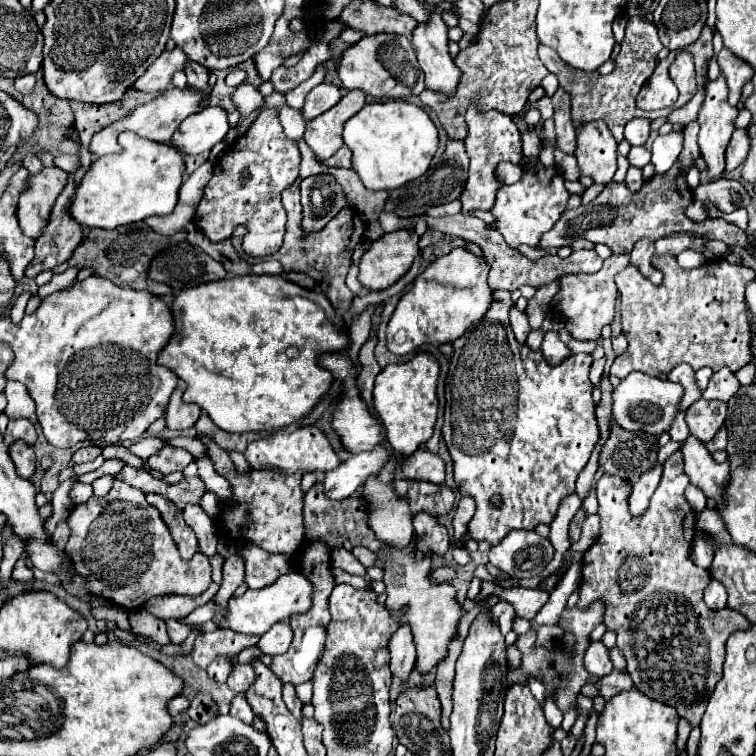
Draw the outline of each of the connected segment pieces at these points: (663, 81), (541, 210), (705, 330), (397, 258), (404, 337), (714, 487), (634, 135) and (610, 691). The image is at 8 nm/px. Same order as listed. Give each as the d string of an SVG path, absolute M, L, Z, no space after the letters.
M681 50L669 52L667 58L657 64L657 72L651 74L647 84L643 84L643 88L639 92L639 98L637 98L639 108L643 108L643 110L659 110L659 108L667 108L667 106L675 104L677 88L675 88L673 80L669 78L669 67L672 59L679 52Z
M525 158L521 164L525 166L527 176L521 178L517 184L503 186L503 190L499 190L499 194L497 194L497 202L491 210L491 214L497 218L497 230L503 234L505 242L515 250L523 244L537 248L541 236L545 232L549 232L555 226L555 222L561 218L567 198L569 198L569 192L563 186L563 176L559 170L555 170L555 168L547 170L547 168L539 166L539 162L535 166L529 166Z
M669 254L653 256L653 266L665 276L661 286L643 278L635 266L627 266L615 276L621 298L621 324L629 348L615 358L611 374L627 378L631 372L641 370L659 376L669 374L681 362L691 364L695 370L703 366L721 370L727 366L737 372L745 366L751 360L745 289L755 280L755 272L729 264L725 258L707 260L693 270L681 270L675 256Z
M395 230L375 240L359 264L359 280L369 290L395 284L419 254L419 236L413 230Z
M453 248L449 254L433 260L411 284L387 324L387 348L405 356L421 344L445 344L463 336L491 308L493 292L487 286L487 260L465 248Z
M689 436L685 442L681 442L683 456L685 456L685 470L693 486L701 488L703 494L717 504L717 510L721 512L725 506L725 482L729 480L729 464L717 464L707 448L695 438Z
M633 118L627 126L625 126L625 140L631 146L639 146L645 144L651 132L651 122L647 118Z
M613 670L611 674L603 676L601 682L599 682L599 692L601 692L605 702L609 702L615 694L619 694L619 692L623 692L627 688L633 688L633 682L631 682L629 674L623 674L619 670Z

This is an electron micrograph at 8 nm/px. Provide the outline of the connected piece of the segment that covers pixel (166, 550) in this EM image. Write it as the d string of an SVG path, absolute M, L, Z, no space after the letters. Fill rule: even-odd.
M115 480L107 496L93 496L85 504L75 506L67 518L71 534L65 552L75 572L87 580L89 592L109 598L125 610L141 608L151 596L201 596L211 584L209 558L197 552L191 560L183 560L161 514L149 504L131 506L127 502L147 500L141 490ZM115 502L121 502L121 510L111 508Z

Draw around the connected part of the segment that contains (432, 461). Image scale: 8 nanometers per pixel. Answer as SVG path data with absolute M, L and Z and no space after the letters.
M417 450L413 456L405 458L403 466L403 478L409 480L425 480L431 484L443 484L445 482L445 462L439 454L429 450Z

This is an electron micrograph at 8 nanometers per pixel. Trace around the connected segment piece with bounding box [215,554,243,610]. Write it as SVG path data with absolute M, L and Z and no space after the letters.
M235 554L223 566L223 580L221 580L221 588L215 596L215 604L225 610L229 606L231 594L235 592L235 588L239 584L243 584L243 560L237 558L237 554Z

